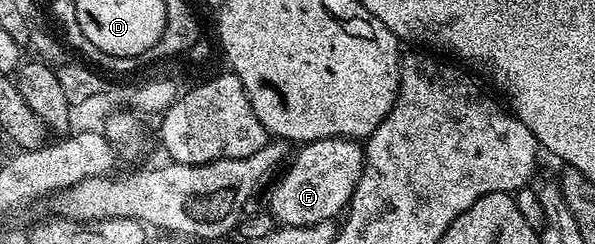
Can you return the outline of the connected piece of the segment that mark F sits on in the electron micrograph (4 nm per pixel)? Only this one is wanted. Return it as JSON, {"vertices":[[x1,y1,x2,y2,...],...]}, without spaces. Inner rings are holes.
{"vertices":[[344,136,312,140,310,144,302,145,295,161,286,165,287,173,271,192,269,211,272,217,280,225,289,226,334,221,351,203,351,195,363,173,363,149,360,141,346,140]]}

